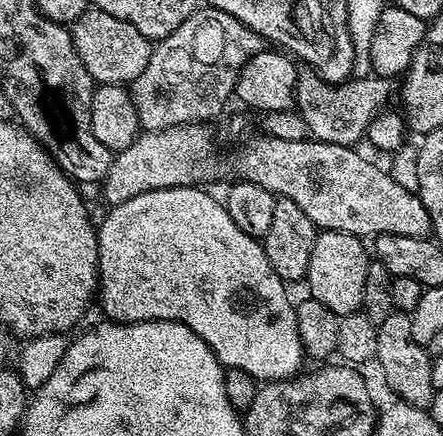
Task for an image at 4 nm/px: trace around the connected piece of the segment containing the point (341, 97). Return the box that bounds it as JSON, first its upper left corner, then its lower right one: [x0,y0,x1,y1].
[295,68,392,147]

